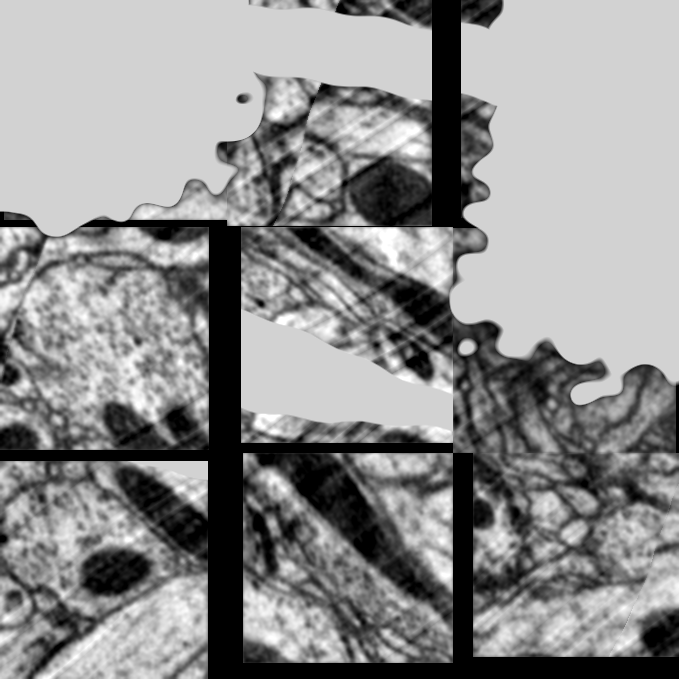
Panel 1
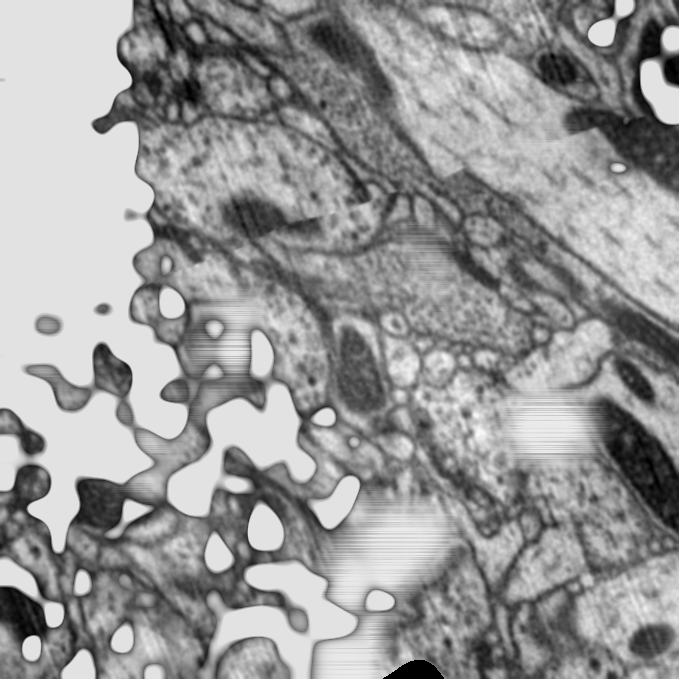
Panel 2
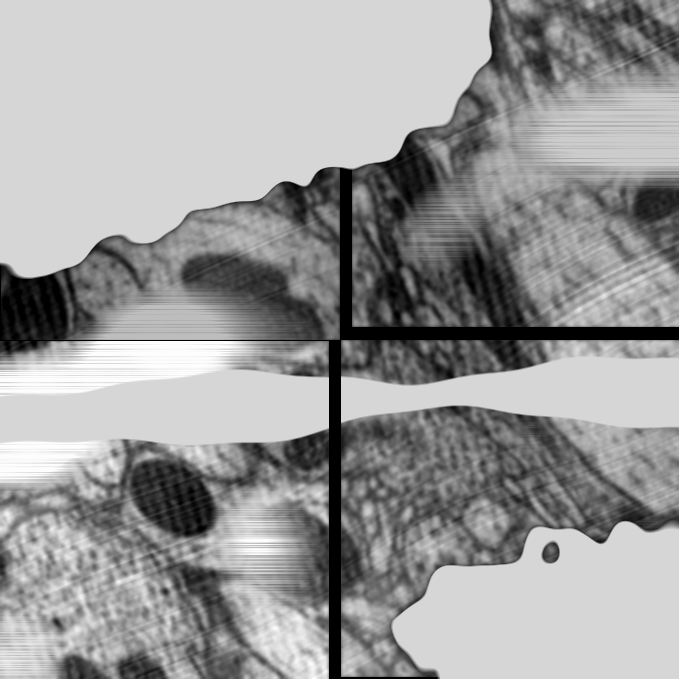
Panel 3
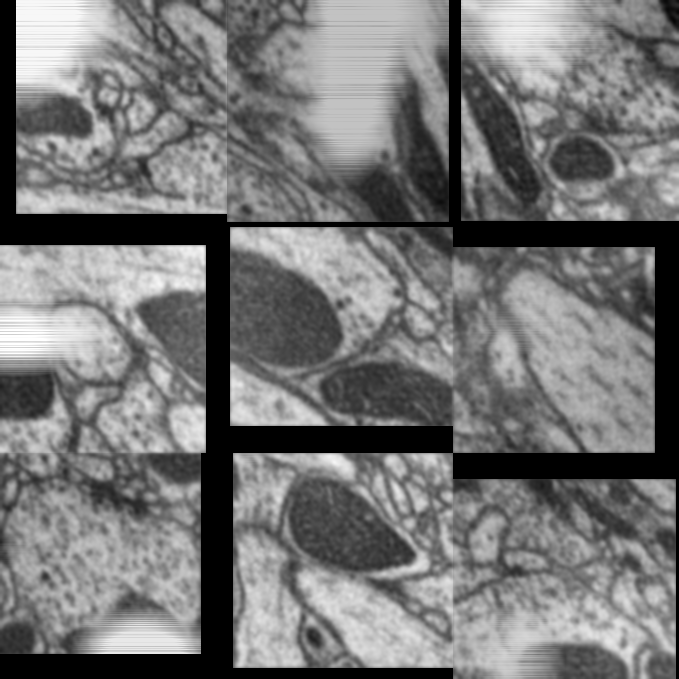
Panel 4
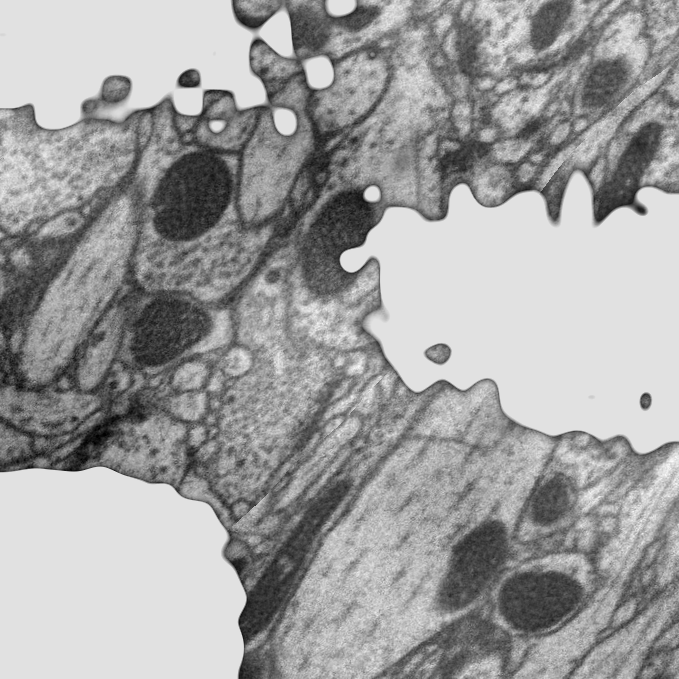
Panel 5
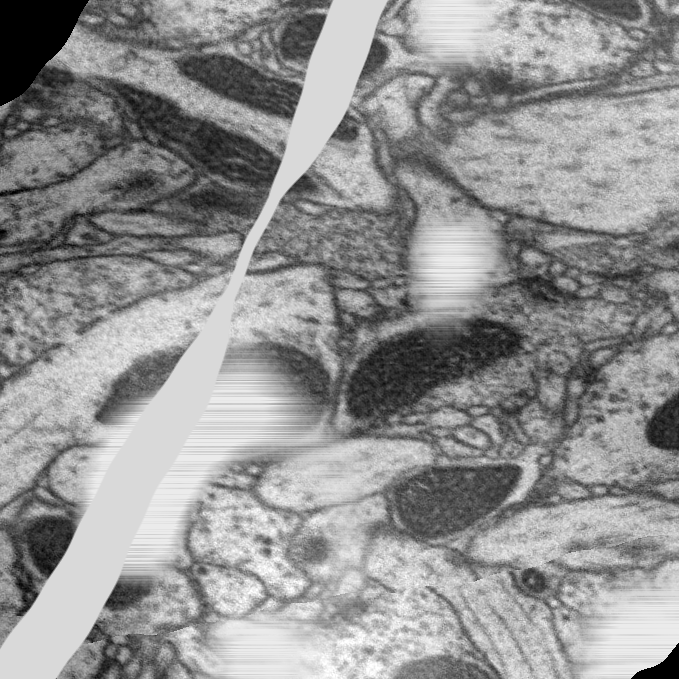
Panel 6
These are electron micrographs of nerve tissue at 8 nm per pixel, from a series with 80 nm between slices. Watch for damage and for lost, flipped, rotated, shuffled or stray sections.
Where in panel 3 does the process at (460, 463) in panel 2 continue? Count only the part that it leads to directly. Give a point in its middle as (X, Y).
(439, 555)

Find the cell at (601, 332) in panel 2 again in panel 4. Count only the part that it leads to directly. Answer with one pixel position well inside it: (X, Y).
(485, 542)

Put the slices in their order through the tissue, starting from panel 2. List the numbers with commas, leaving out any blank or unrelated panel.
2, 5, 1, 3, 4, 6

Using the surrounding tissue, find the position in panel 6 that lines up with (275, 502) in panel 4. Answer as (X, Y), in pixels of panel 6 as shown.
(383, 525)

